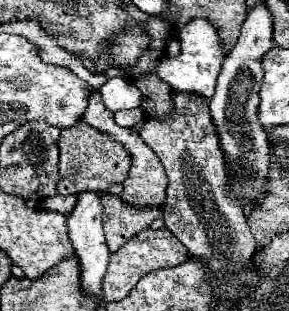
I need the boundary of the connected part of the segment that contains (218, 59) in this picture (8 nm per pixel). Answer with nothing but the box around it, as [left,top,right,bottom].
[157,18,225,98]

